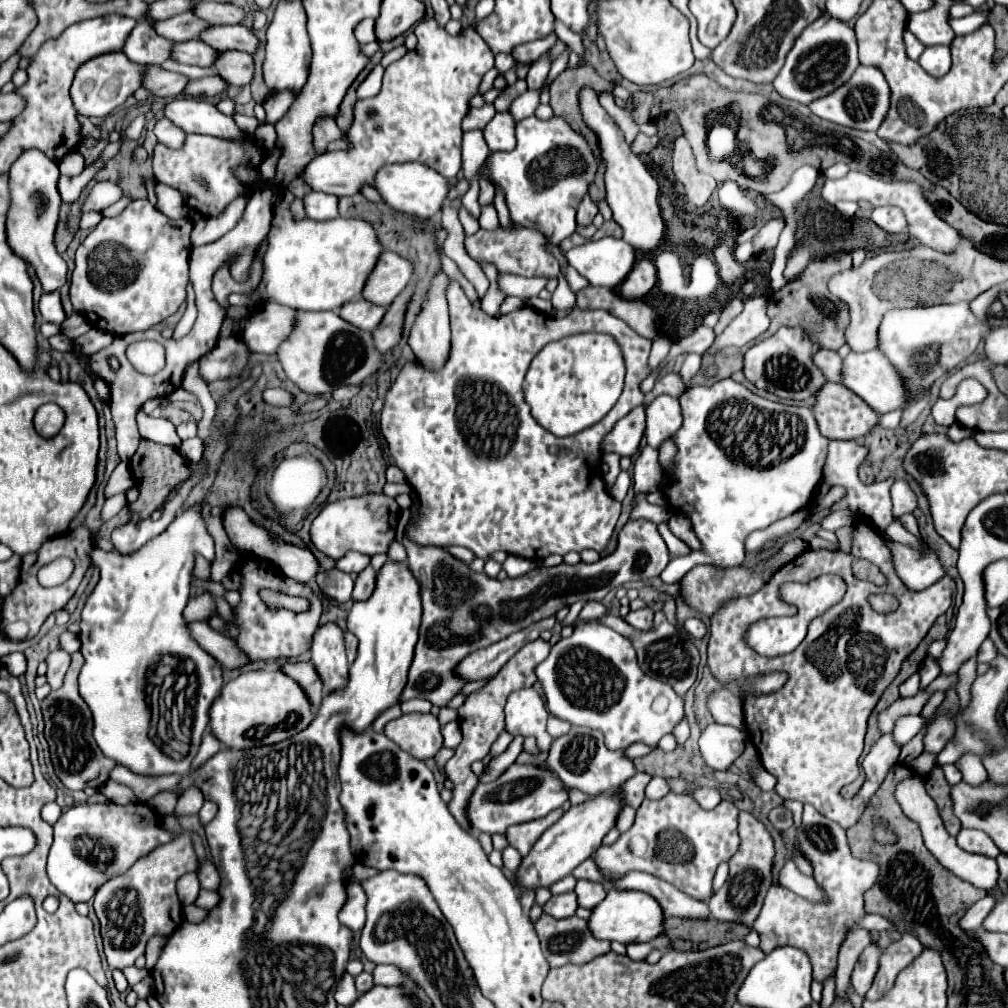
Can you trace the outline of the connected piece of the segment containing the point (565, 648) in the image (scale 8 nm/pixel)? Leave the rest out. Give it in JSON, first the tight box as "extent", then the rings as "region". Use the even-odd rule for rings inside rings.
{"extent":[535,620,683,750],"region":[[[597,620],[577,622],[571,638],[559,640],[555,646],[551,646],[549,656],[537,664],[535,676],[543,686],[549,712],[573,726],[601,730],[609,750],[623,750],[633,742],[657,746],[659,738],[671,732],[673,726],[683,718],[683,698],[677,696],[669,684],[645,676],[637,664],[637,656],[629,640]]]}

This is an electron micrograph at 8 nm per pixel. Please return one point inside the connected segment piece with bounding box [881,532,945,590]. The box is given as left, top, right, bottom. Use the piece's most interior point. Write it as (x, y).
(919, 567)

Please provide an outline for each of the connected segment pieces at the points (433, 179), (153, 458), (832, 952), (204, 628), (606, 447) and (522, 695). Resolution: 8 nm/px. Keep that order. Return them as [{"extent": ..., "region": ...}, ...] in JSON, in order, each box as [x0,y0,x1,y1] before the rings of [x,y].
[{"extent":[375,162,449,218],"region":[[[407,162],[407,164],[391,164],[381,168],[375,178],[375,188],[381,192],[381,196],[391,208],[415,214],[419,218],[433,218],[439,216],[443,210],[443,202],[449,194],[449,180],[445,180],[439,172],[435,172],[425,164]]]},{"extent":[129,440,189,518],"region":[[[141,440],[137,452],[133,454],[133,458],[129,460],[129,468],[133,472],[137,490],[139,490],[139,498],[129,504],[129,508],[139,514],[141,518],[149,516],[157,506],[163,504],[163,500],[167,498],[167,494],[171,492],[173,486],[177,486],[179,482],[183,482],[189,476],[189,466],[187,462],[175,454],[175,450],[163,446],[163,444],[155,444],[151,440]]]},{"extent":[753,804,879,984],"region":[[[809,804],[803,810],[803,822],[797,828],[795,842],[799,850],[811,860],[813,878],[825,892],[825,900],[809,902],[789,888],[771,884],[753,930],[757,930],[761,938],[759,946],[765,954],[779,946],[797,946],[805,950],[813,960],[813,978],[823,984],[837,968],[837,954],[847,934],[855,928],[861,928],[859,920],[867,914],[863,908],[863,892],[875,884],[879,866],[875,862],[853,858],[847,846],[845,830],[837,822],[823,818]]]},{"extent":[189,622,247,668],"region":[[[189,622],[189,632],[201,644],[205,652],[209,652],[213,658],[217,658],[227,668],[241,668],[247,664],[247,656],[237,648],[233,640],[223,638],[219,632],[215,632],[207,622]]]},{"extent":[601,406,645,456],"region":[[[637,406],[615,424],[615,428],[605,436],[601,448],[603,452],[633,456],[639,450],[643,434],[645,434],[645,406]]]},{"extent":[505,688,553,750],"region":[[[533,688],[517,690],[505,706],[505,730],[511,736],[535,736],[541,750],[549,750],[553,738],[547,732],[549,712]]]}]

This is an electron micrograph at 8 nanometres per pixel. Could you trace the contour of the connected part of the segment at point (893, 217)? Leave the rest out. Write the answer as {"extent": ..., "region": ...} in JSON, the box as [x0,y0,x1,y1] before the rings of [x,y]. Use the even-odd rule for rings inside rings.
{"extent":[871,206,907,232],"region":[[[881,206],[875,208],[871,214],[871,220],[881,226],[885,232],[907,232],[907,224],[905,224],[905,214],[897,208],[897,206]]]}

